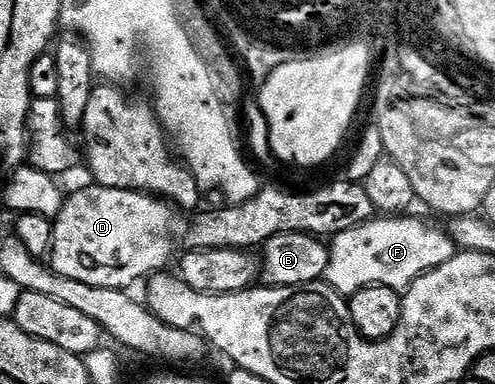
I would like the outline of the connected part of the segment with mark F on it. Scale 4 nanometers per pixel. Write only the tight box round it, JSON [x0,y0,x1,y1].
[326,215,457,299]

